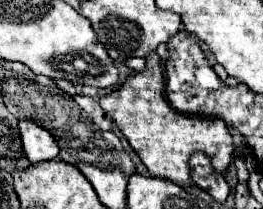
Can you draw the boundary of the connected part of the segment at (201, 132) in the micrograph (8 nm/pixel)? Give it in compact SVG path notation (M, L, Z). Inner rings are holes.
M156 53L146 57L144 71L128 77L128 81L118 91L100 97L100 107L112 117L140 161L156 177L170 179L182 187L192 187L194 183L190 179L190 157L196 151L202 151L210 159L216 173L224 173L226 167L234 161L234 141L222 121L186 117L166 101L165 79L160 57Z

